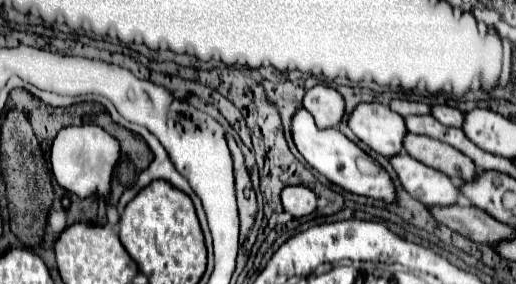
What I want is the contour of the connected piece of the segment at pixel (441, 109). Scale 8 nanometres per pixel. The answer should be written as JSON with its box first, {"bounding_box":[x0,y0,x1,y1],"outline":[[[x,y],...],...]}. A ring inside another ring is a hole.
{"bounding_box":[431,105,463,127],"outline":[[[433,105],[431,115],[447,127],[461,127],[461,121],[463,121],[463,113],[449,105]]]}

